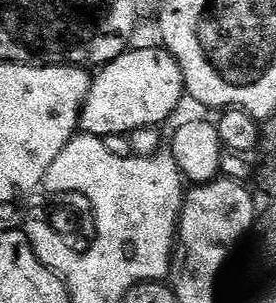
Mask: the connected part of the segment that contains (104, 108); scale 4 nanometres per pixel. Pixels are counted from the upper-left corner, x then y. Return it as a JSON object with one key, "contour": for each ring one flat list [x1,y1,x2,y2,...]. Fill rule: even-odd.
{"contour":[[158,45,136,47,105,64,91,78,80,120,85,134,129,136,142,127,157,128,184,100,182,70,169,51]]}

